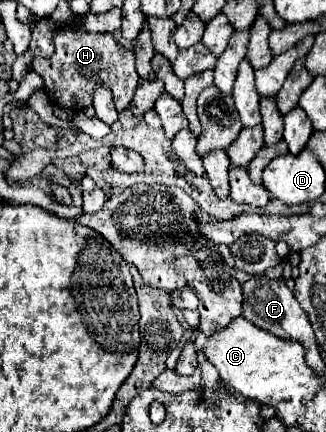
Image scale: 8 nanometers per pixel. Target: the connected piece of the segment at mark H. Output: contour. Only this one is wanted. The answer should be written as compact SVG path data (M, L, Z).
M61 26L55 36L55 54L51 58L33 58L31 70L43 78L43 90L51 104L67 110L85 110L93 106L93 94L99 86L107 86L113 94L113 104L121 112L129 106L137 90L137 72L133 52L123 48L113 34L81 32L71 26Z

